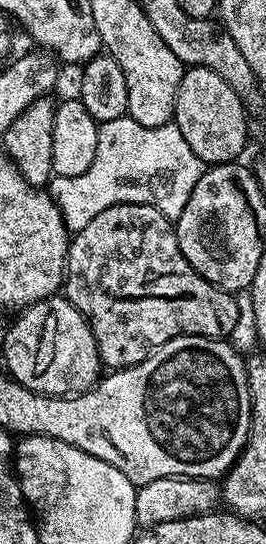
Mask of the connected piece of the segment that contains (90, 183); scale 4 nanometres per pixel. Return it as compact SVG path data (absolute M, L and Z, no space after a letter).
M126 115L99 124L97 153L84 174L52 176L47 192L73 233L89 225L97 214L119 204L153 205L163 216L174 221L185 209L204 170L205 165L190 149L173 121L163 126L145 126Z

